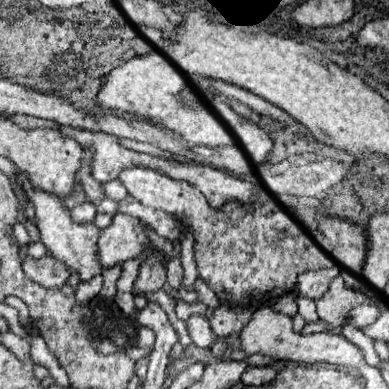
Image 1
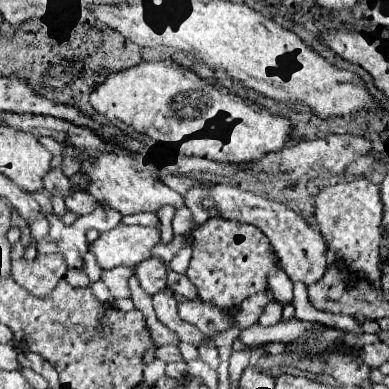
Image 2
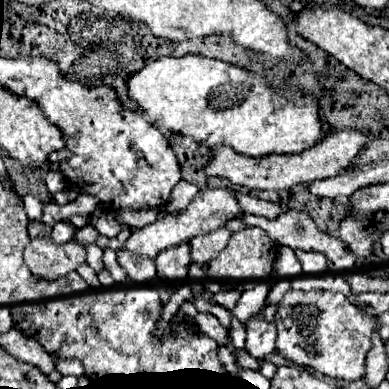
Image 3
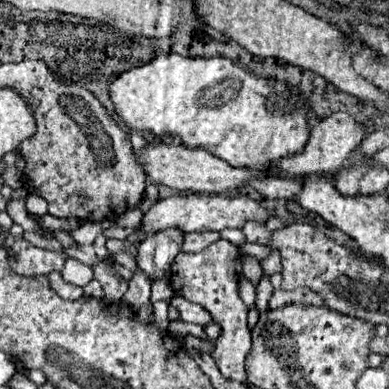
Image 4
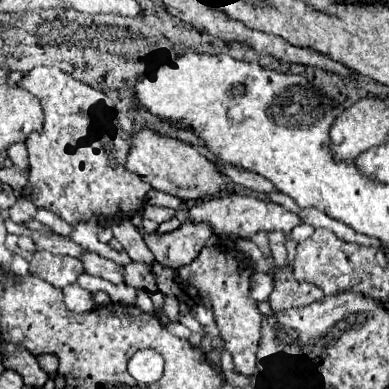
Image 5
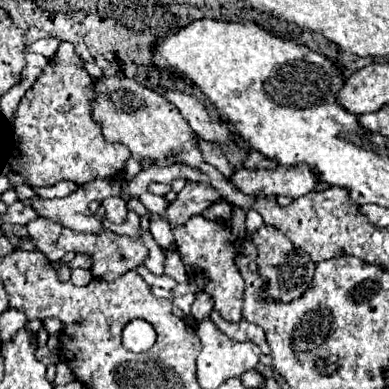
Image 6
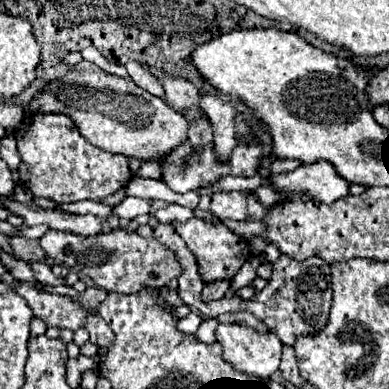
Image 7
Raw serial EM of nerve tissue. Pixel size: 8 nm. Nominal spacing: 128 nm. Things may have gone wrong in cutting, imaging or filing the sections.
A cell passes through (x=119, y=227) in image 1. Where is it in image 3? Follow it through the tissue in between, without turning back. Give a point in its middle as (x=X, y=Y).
(x=211, y=211)

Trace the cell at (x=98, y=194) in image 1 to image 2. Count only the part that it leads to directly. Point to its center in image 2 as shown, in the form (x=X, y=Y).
(x=58, y=185)

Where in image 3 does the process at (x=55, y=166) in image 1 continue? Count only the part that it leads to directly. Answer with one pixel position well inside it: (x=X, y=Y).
(x=12, y=122)

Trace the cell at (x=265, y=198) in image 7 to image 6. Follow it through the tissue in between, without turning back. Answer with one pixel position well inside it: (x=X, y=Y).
(x=212, y=155)

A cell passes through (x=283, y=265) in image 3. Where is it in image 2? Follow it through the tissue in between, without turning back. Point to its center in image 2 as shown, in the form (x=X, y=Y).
(x=283, y=289)

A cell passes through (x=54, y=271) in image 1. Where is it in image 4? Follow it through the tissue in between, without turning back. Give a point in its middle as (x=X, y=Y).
(x=27, y=260)

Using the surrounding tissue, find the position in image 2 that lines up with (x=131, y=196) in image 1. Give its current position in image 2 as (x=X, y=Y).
(x=114, y=211)

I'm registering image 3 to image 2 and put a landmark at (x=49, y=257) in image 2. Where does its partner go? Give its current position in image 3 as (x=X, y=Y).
(x=61, y=256)

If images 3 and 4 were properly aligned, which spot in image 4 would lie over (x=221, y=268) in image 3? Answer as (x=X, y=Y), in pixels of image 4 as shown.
(x=193, y=269)

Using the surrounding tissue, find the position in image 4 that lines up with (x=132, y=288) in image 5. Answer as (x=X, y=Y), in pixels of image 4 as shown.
(x=120, y=281)

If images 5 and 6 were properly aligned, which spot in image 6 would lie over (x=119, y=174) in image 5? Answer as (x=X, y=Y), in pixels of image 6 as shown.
(x=112, y=143)

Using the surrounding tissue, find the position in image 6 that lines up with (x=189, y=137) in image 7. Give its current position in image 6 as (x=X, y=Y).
(x=177, y=126)

